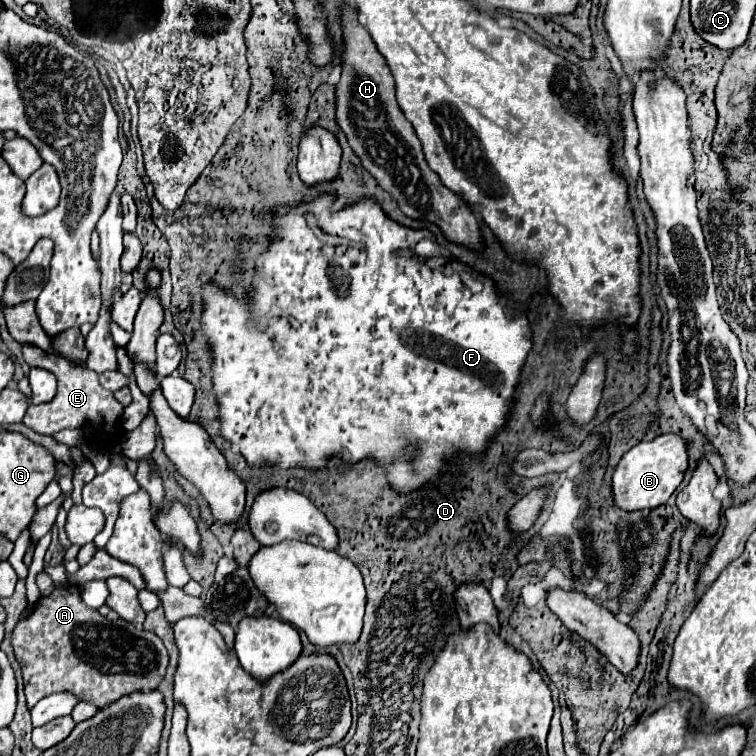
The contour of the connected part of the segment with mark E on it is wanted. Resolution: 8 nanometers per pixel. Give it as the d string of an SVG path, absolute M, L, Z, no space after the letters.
M25 343L23 345L23 359L31 365L31 367L41 367L51 371L57 377L57 395L53 397L51 403L43 403L43 405L29 405L23 423L27 427L31 427L37 433L43 435L53 435L61 429L83 429L87 423L93 427L93 435L89 437L95 447L107 451L109 447L113 447L115 443L119 443L123 439L123 427L121 427L121 415L123 415L123 405L113 397L111 391L103 389L97 381L97 373L89 371L87 367L73 363L69 359L57 357L57 355L49 355L47 351Z

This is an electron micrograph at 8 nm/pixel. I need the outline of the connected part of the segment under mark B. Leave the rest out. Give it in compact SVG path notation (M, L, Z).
M673 433L657 435L651 441L641 441L633 449L629 449L615 473L613 473L613 495L615 505L623 511L643 511L655 509L673 495L673 491L681 485L683 475L687 471L687 453L685 453L685 439Z

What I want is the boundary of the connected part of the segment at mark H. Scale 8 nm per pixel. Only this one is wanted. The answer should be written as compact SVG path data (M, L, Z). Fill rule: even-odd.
M353 5L341 7L343 27L343 55L341 55L341 79L335 89L337 125L347 135L347 141L363 167L377 179L377 183L391 193L399 209L413 219L431 221L441 227L447 239L479 249L481 233L479 220L471 211L471 205L455 191L447 189L439 175L427 165L421 141L417 139L411 123L405 119L395 99L393 75L371 41L365 27L357 21L357 9Z

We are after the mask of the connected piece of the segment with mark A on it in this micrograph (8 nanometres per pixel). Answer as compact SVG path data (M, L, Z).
M77 585L41 597L29 619L19 621L11 645L21 665L27 707L53 693L73 693L79 701L105 707L133 691L153 691L165 677L169 653L163 641L127 621L109 621L81 601Z

